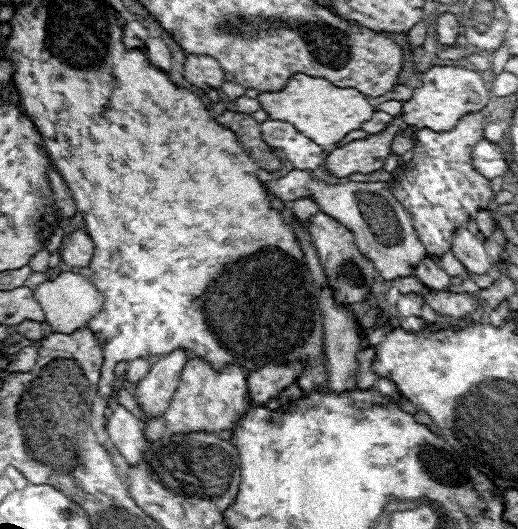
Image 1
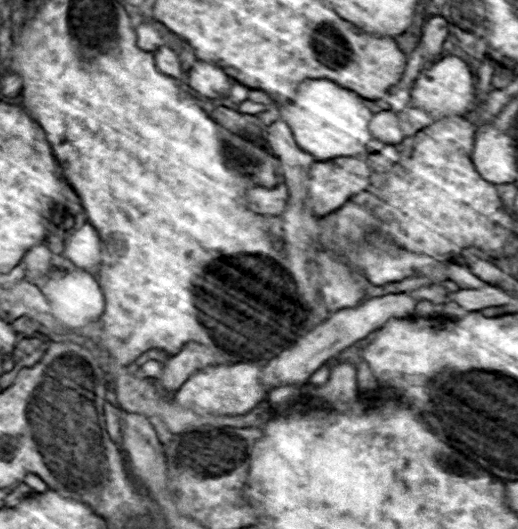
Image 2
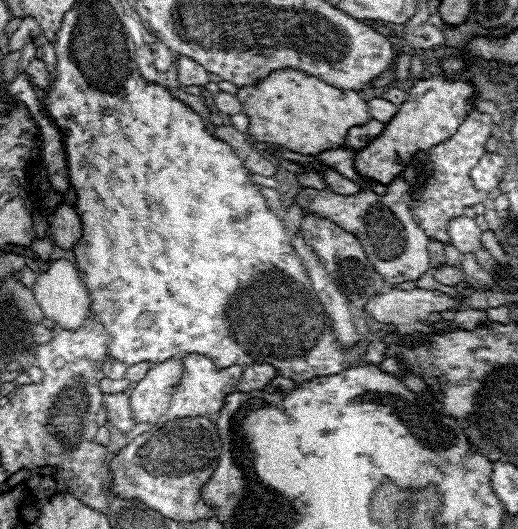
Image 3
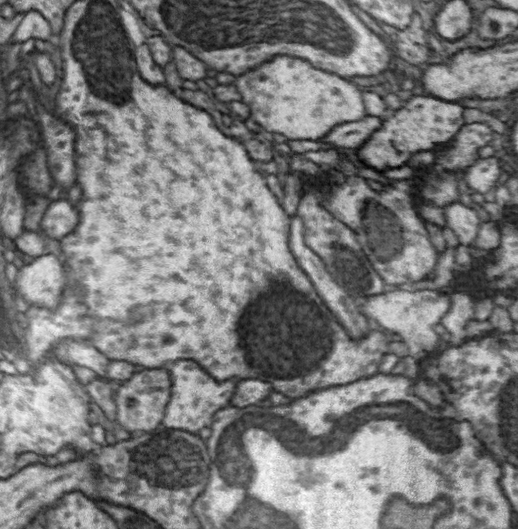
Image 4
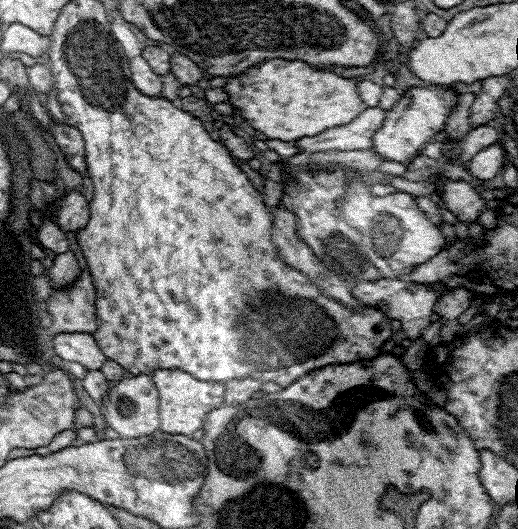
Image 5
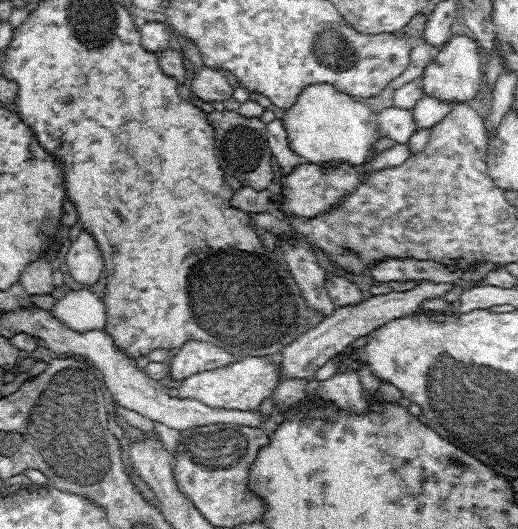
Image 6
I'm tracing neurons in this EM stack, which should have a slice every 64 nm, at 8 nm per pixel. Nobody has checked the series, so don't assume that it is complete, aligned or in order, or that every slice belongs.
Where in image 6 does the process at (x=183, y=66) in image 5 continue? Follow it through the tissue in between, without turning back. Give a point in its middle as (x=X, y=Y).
(x=211, y=85)

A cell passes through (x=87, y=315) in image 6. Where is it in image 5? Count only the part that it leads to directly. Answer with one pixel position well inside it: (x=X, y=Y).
(x=65, y=271)

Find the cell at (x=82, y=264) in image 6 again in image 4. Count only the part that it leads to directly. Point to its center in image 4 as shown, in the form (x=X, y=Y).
(x=59, y=217)

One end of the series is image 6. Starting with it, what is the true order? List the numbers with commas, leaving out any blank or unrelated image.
6, 2, 1, 3, 4, 5

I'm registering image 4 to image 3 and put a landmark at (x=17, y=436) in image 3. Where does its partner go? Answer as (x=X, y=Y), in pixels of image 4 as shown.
(x=15, y=425)

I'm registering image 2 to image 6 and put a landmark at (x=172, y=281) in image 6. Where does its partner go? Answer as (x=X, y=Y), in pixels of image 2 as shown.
(x=174, y=279)

